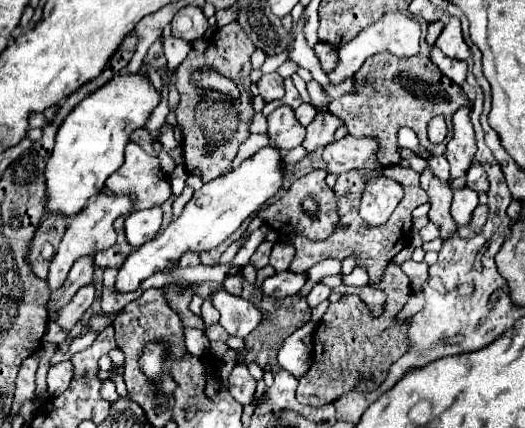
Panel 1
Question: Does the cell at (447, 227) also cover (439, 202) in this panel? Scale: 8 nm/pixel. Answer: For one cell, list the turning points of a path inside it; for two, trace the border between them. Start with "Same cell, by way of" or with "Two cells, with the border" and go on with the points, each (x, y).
Same cell, by way of (445, 214)

